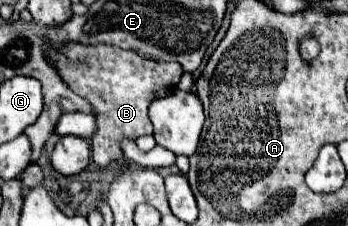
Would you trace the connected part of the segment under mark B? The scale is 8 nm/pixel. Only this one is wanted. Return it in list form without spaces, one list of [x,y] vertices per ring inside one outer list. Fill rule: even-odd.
[[[67,43],[61,49],[55,49],[49,45],[47,47],[47,57],[55,63],[55,67],[61,73],[61,79],[81,97],[89,99],[89,103],[95,107],[97,111],[97,123],[99,129],[91,139],[91,155],[93,155],[93,163],[97,167],[109,167],[111,163],[119,163],[125,161],[121,143],[123,139],[131,139],[135,141],[141,135],[153,135],[153,125],[147,117],[147,109],[153,101],[153,97],[163,97],[169,91],[173,91],[183,75],[183,67],[179,63],[157,63],[151,59],[145,59],[141,55],[137,55],[135,51],[125,51],[119,47],[111,47],[111,45],[81,45],[81,43]]]

